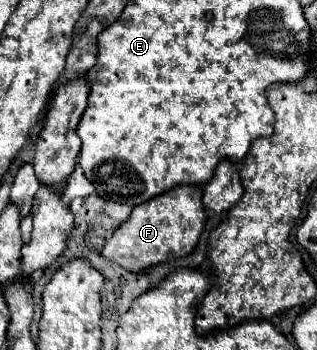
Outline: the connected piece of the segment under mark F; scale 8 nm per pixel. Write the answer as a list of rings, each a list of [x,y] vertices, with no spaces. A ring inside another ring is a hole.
[[[177,185],[137,207],[133,207],[131,217],[117,227],[117,231],[107,239],[101,255],[113,259],[129,271],[143,271],[151,265],[173,261],[189,255],[199,235],[205,229],[205,207],[201,203],[199,185]]]

